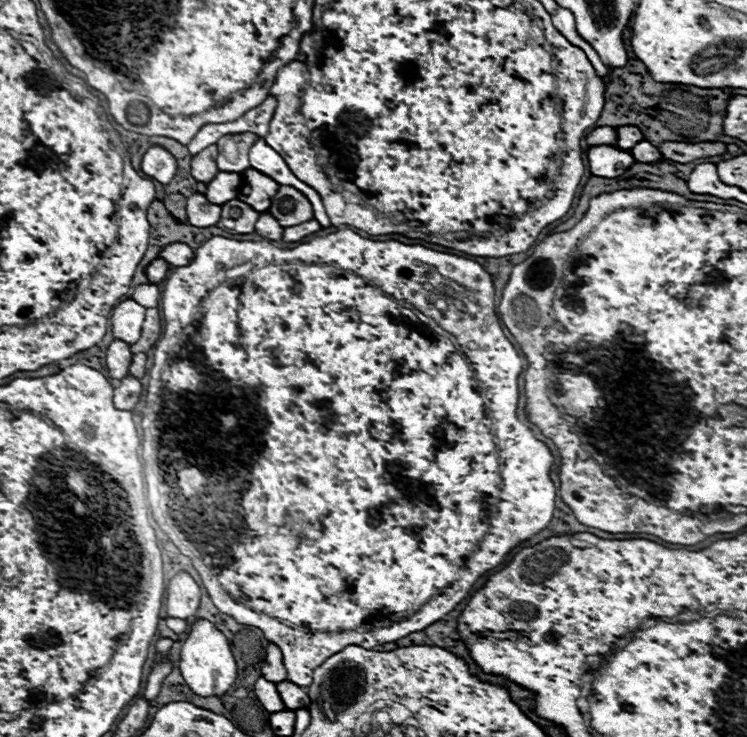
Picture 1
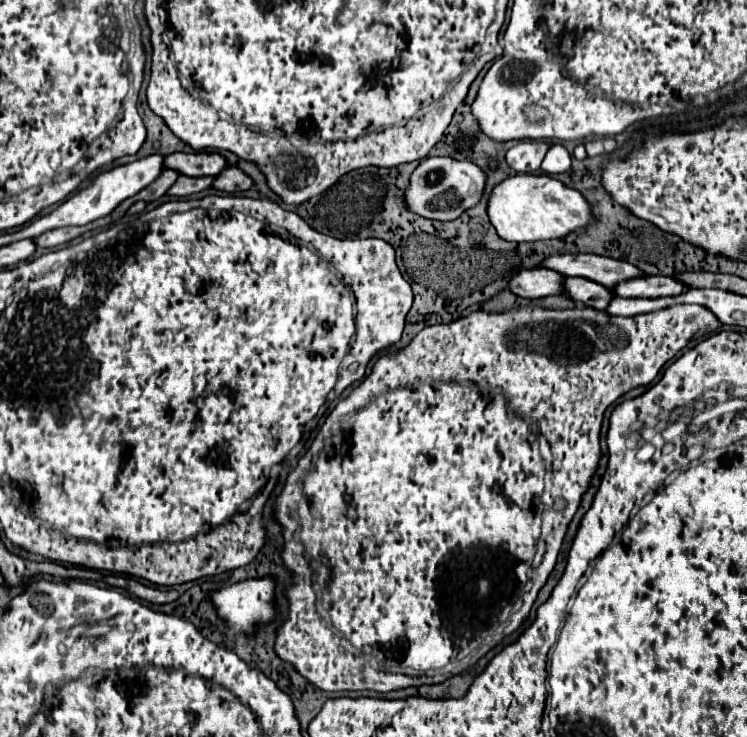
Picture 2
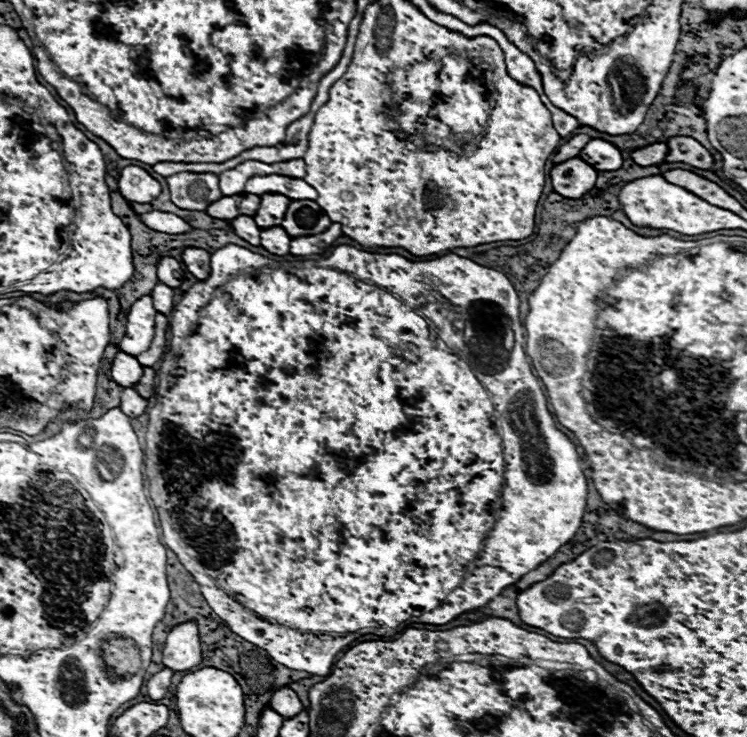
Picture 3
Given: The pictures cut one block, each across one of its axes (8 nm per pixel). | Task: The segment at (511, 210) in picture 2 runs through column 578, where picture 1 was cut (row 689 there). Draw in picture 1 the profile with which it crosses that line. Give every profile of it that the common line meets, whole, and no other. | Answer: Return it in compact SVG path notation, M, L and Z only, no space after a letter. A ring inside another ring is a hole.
M198 618L186 640L182 642L182 652L180 652L180 664L178 664L184 680L188 682L188 686L192 690L196 690L196 694L226 694L230 690L230 686L236 680L236 660L232 656L230 644L226 640L226 636L208 620Z

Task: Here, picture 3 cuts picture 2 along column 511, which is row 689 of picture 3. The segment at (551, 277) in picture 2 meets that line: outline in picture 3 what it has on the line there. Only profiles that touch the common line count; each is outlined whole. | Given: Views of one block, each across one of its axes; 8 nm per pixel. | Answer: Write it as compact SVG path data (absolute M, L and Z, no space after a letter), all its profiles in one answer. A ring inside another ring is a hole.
M288 686L274 692L274 696L270 700L270 708L276 710L284 720L294 718L294 714L300 714L300 710L304 710L304 706L300 704L296 692L292 692Z

